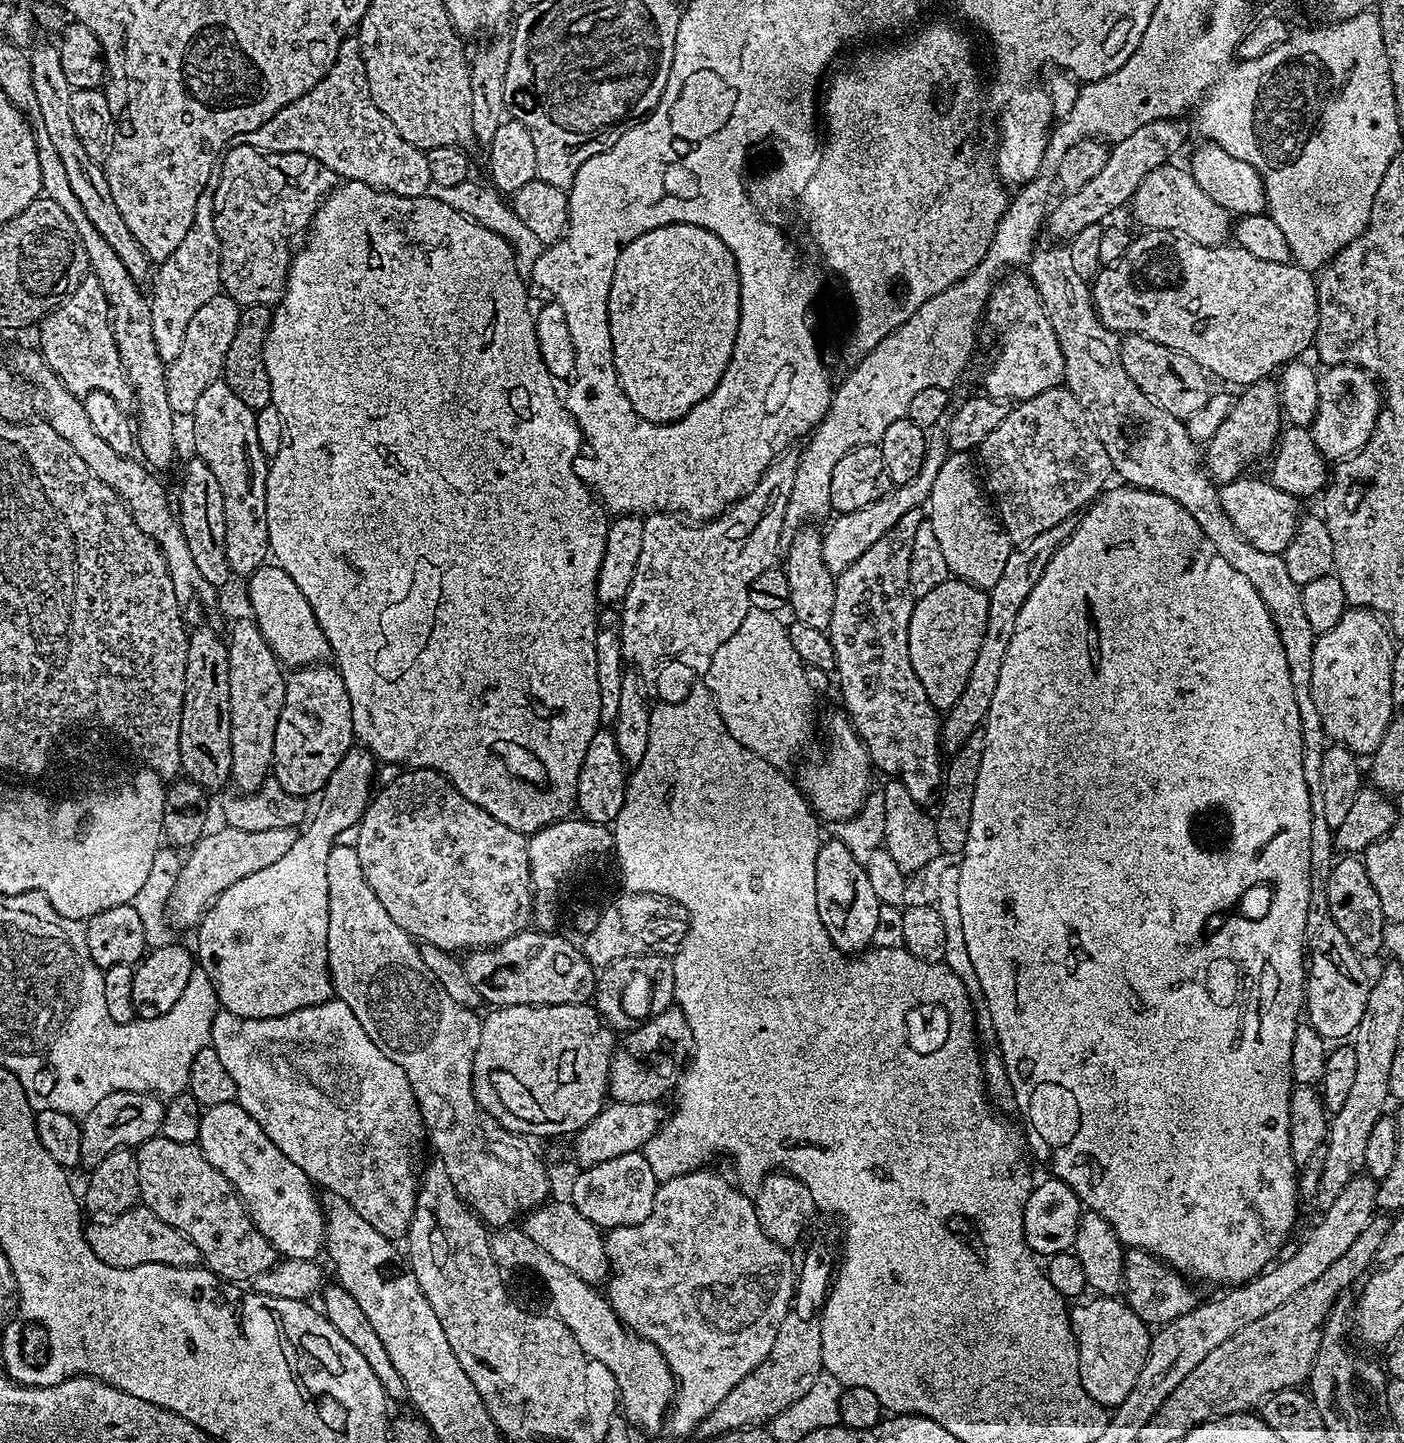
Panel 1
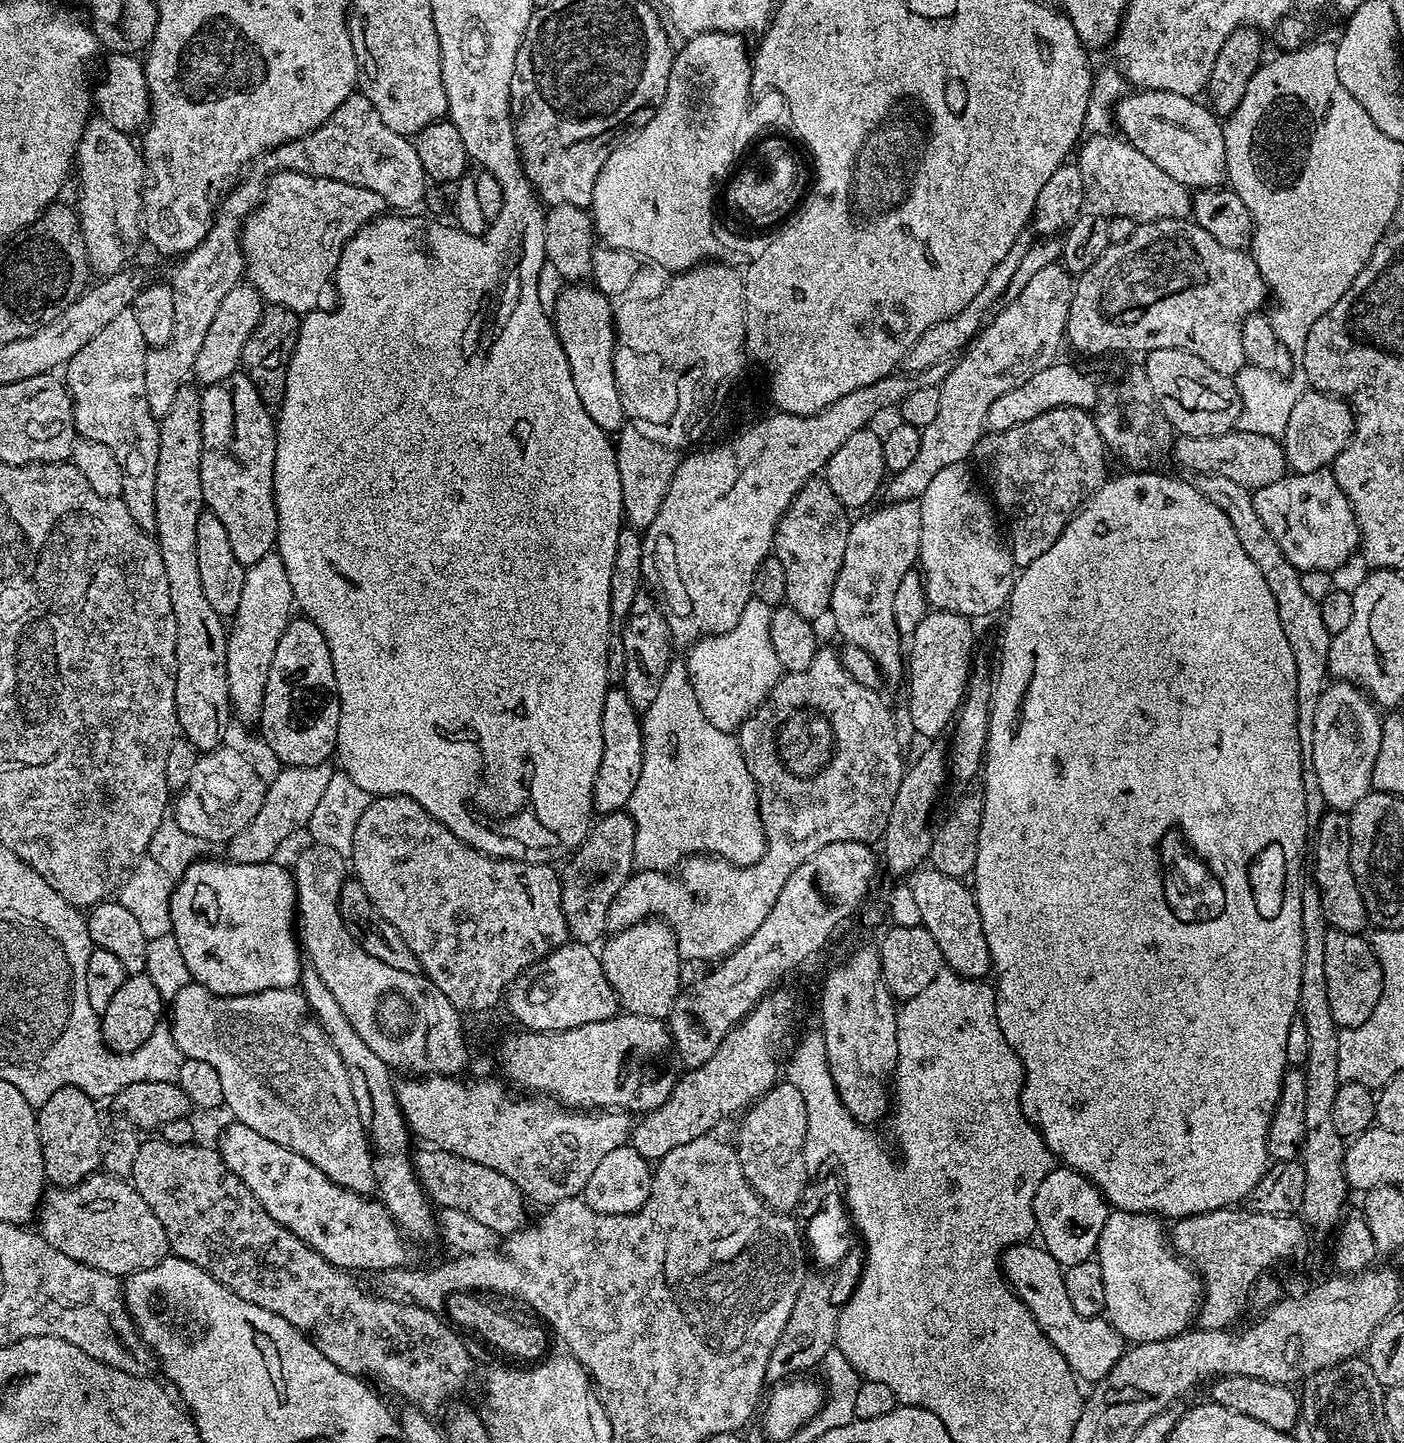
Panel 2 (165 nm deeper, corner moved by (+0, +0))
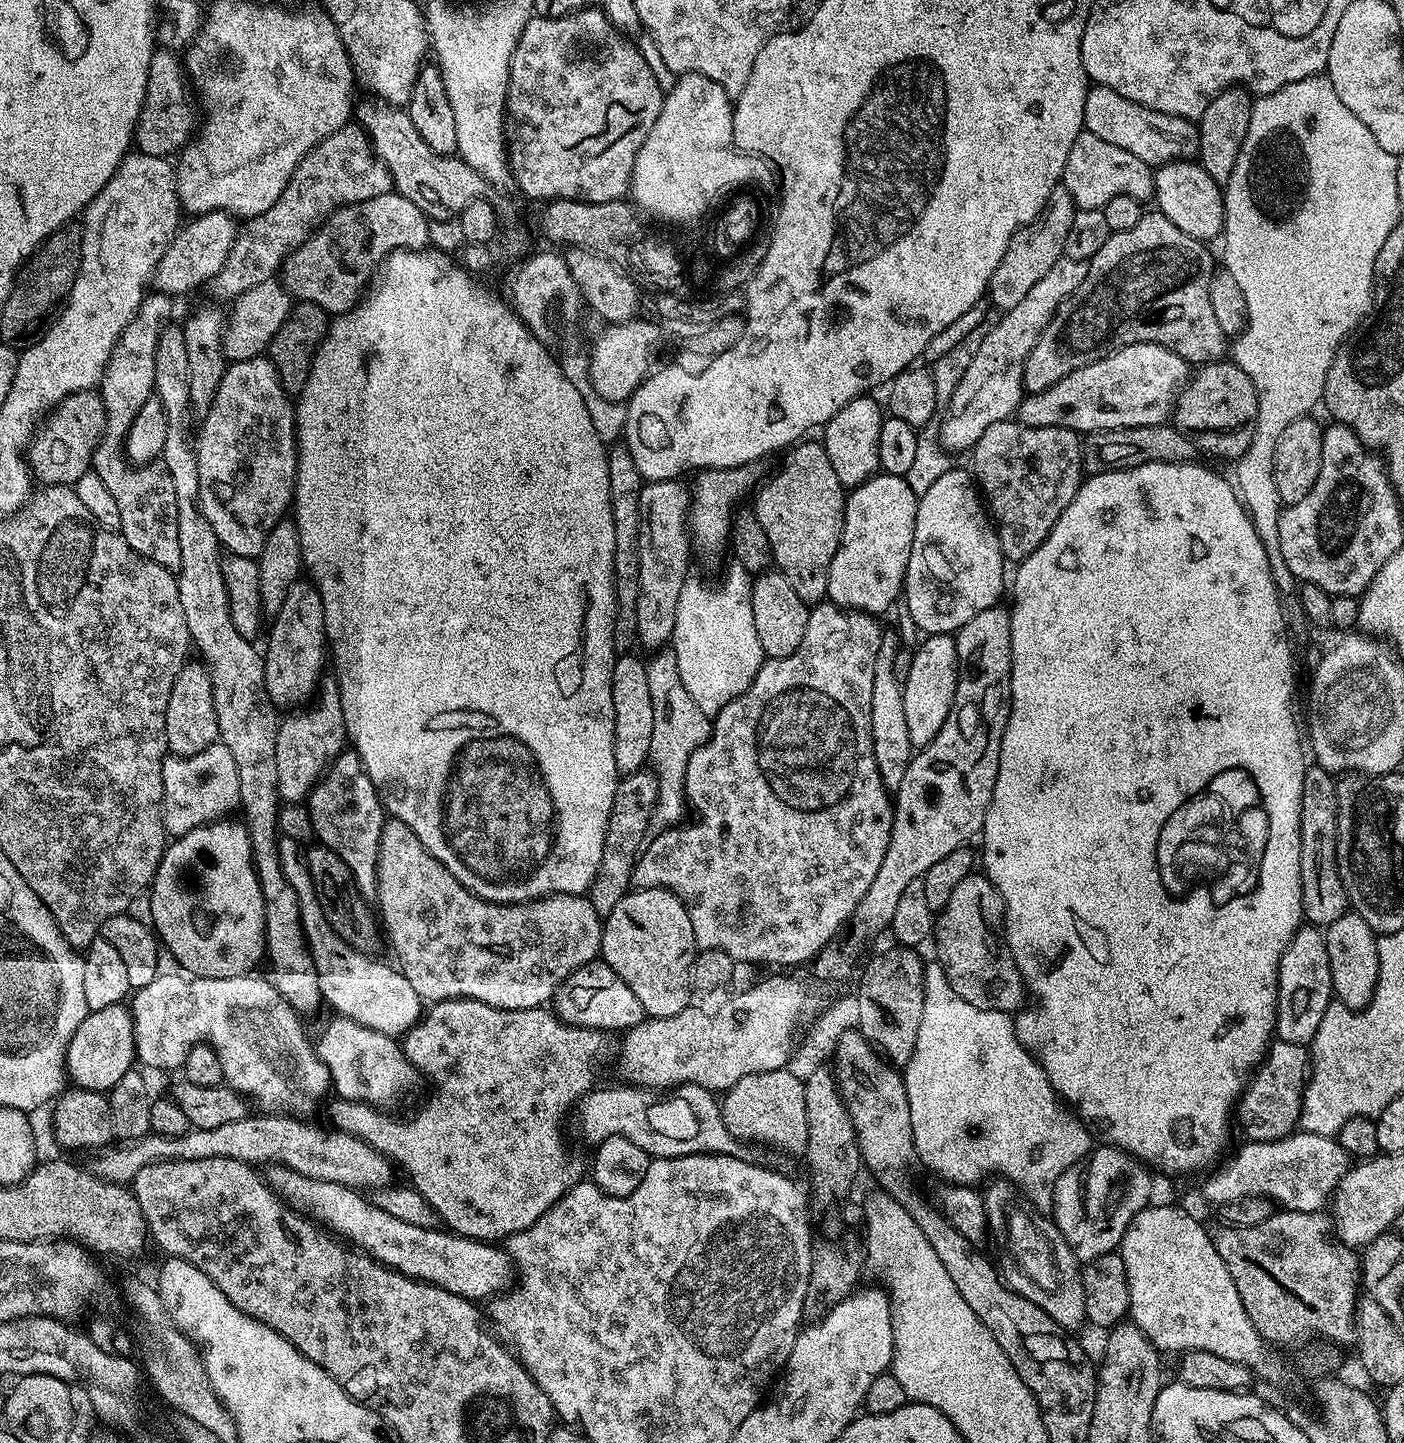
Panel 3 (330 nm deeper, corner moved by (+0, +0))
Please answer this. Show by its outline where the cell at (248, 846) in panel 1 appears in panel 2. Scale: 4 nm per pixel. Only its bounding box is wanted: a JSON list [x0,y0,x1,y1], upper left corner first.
[226,765,333,864]

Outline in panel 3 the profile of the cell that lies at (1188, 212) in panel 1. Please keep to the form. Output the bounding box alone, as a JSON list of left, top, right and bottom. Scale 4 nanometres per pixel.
[1062,131,1156,210]

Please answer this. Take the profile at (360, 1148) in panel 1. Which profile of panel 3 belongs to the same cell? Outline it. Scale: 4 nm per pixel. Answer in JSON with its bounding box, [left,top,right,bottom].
[130,974,332,1114]

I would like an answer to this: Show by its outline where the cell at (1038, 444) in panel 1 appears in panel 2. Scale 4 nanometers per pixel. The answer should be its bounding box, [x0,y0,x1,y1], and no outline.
[971,408,1109,569]

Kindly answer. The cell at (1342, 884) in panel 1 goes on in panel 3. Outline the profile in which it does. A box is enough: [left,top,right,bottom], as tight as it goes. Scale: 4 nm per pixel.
[1300,763,1350,930]

